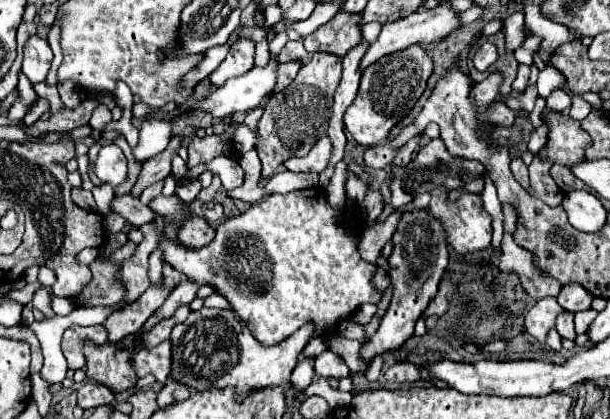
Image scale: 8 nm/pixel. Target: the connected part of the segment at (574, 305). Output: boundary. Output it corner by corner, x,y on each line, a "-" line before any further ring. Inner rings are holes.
570,282
564,286
566,290
562,292
568,292
570,294
570,302
566,304
570,312
578,312
578,310
588,310
590,304
592,304
592,294
582,286
582,284
576,284
576,282

